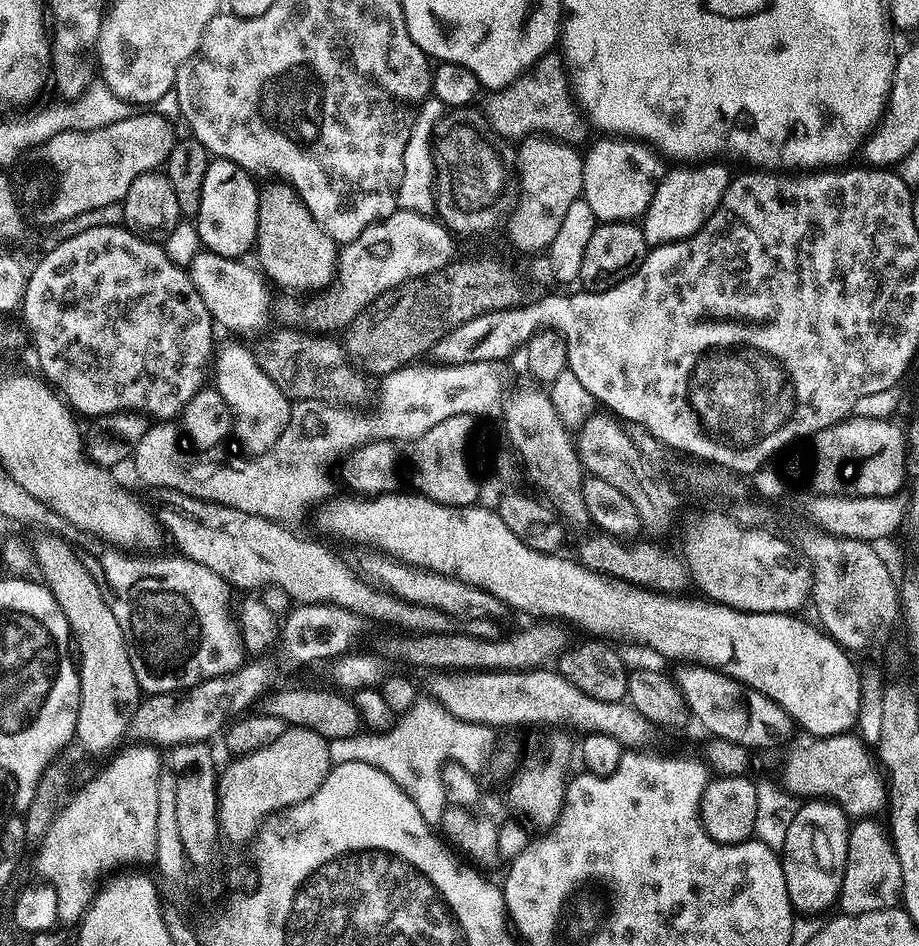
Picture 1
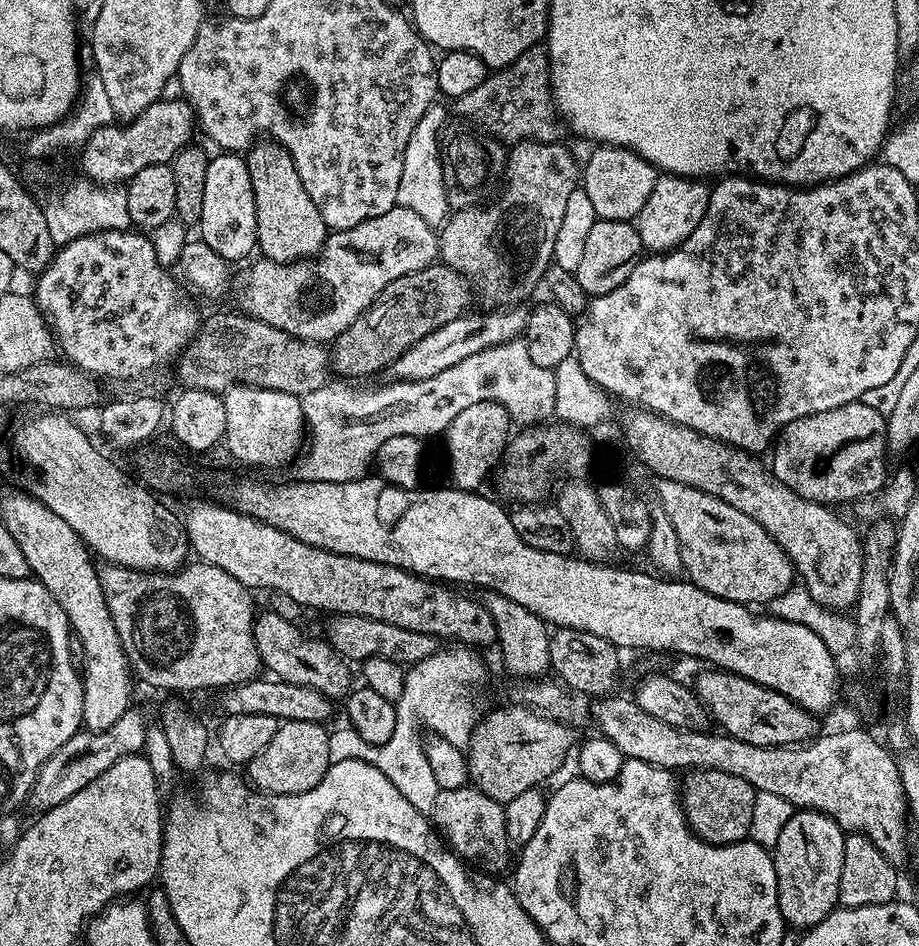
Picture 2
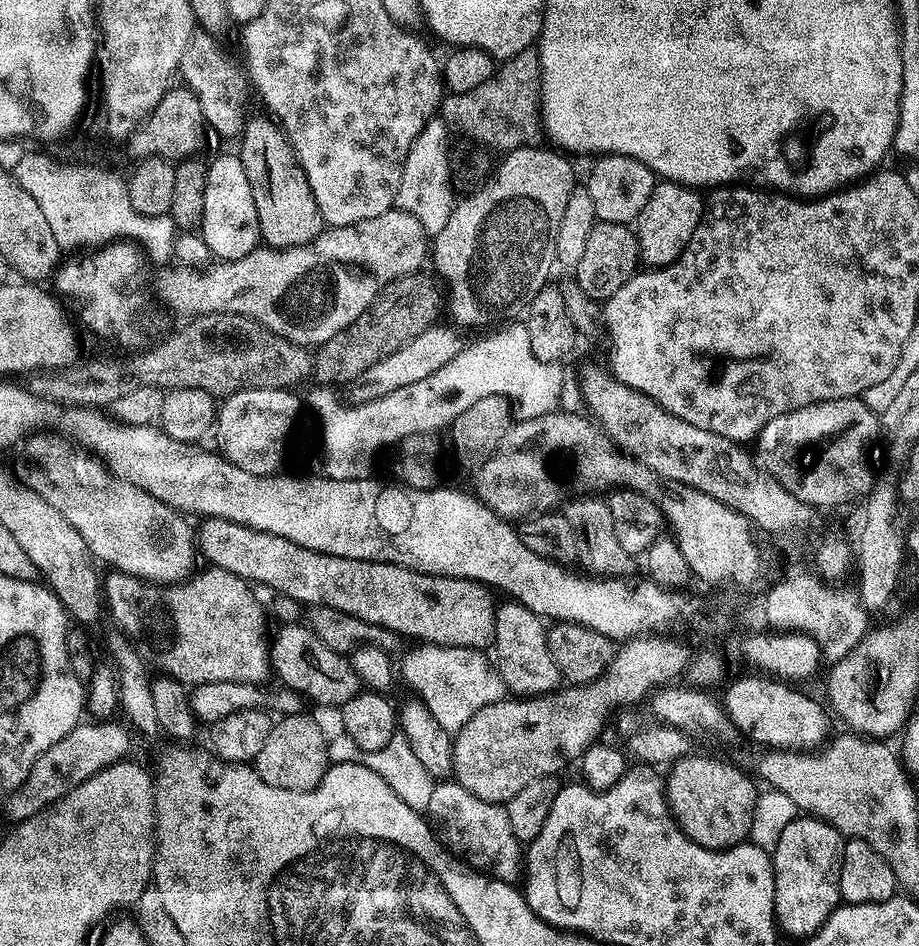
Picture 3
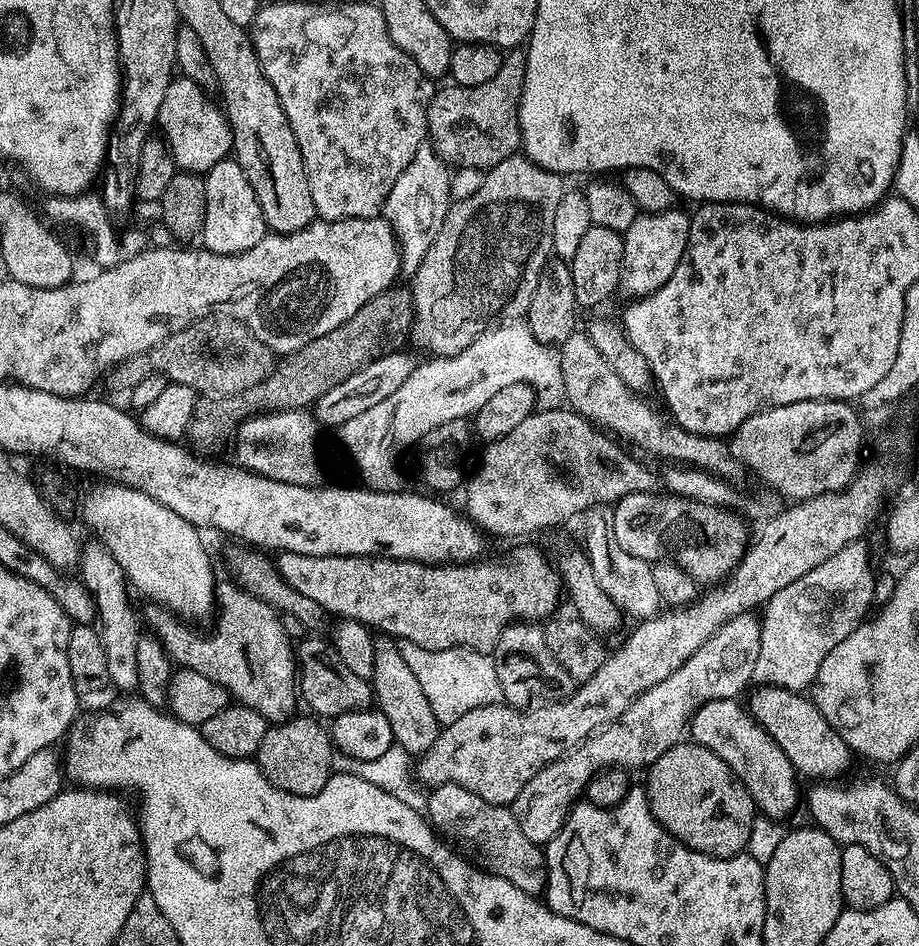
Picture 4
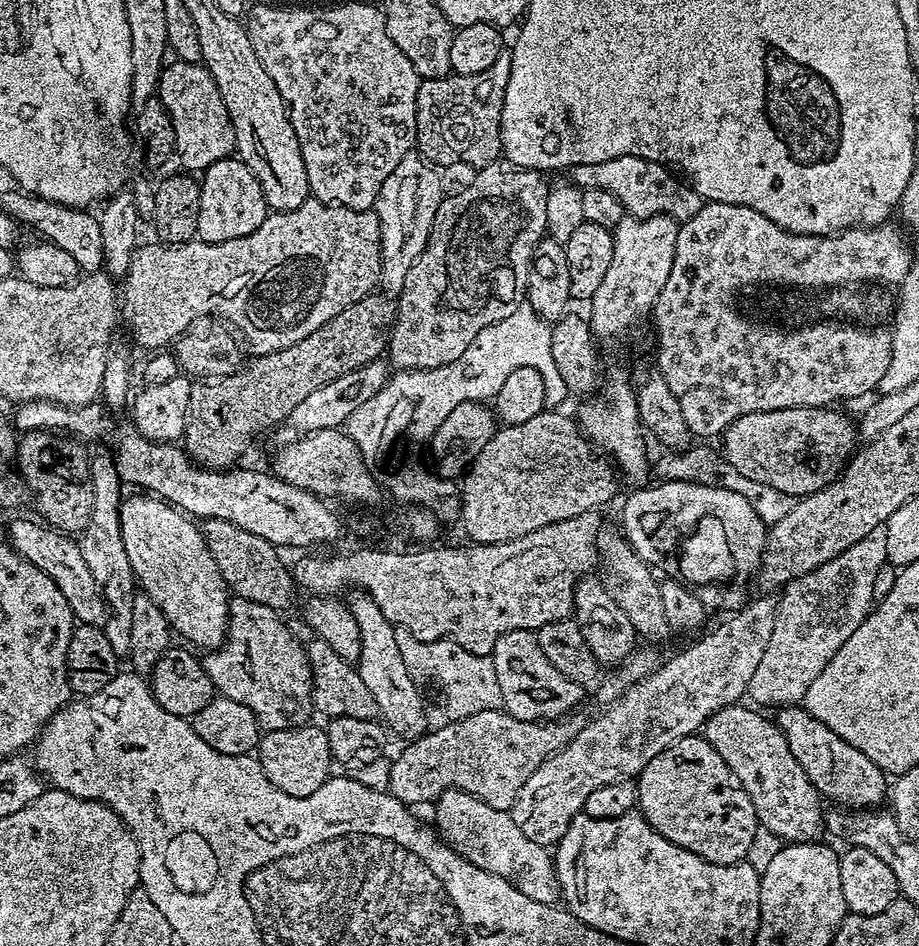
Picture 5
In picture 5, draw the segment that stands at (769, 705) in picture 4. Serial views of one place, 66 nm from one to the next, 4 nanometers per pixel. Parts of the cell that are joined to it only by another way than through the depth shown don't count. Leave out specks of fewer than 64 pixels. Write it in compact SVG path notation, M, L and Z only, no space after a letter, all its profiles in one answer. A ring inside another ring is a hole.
M784 706L775 713L776 725L782 730L786 742L790 742L790 754L798 758L798 766L806 770L806 778L815 786L825 801L845 800L856 810L872 810L885 803L890 792L886 774L862 750L850 746L830 726L822 726L803 706ZM780 712L780 713L778 713ZM778 713L778 714L776 714ZM885 780L885 781L884 781Z

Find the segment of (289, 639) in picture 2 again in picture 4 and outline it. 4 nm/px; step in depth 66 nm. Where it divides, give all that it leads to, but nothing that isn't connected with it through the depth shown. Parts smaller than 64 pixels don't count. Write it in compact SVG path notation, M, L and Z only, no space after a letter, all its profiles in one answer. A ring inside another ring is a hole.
M312 634L295 645L299 699L303 703L305 700L313 708L311 711L320 718L331 718L354 709L371 707L374 700L371 683L360 678L354 670L346 670L346 666L330 654L329 641L319 640L320 638L319 635Z

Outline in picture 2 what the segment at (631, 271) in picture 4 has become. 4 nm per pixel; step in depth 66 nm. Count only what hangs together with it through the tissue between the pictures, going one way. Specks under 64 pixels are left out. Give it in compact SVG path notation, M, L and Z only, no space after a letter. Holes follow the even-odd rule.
M657 175L650 198L646 198L646 206L642 206L634 221L644 249L652 254L663 254L686 242L706 214L709 191L709 185L700 178Z

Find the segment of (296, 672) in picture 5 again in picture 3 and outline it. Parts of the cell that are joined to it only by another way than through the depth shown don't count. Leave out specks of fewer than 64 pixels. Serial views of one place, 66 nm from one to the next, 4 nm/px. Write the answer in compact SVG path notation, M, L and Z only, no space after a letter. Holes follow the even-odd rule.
M211 566L205 569L205 572L197 571L187 582L175 586L149 584L136 576L112 570L107 573L108 577L103 577L102 596L107 609L109 606L112 610L112 616L119 625L117 627L122 629L131 643L164 664L163 671L181 684L195 686L210 682L234 682L263 685L263 680L270 676L270 631L264 621L265 605L263 608L259 598L252 593L253 585L238 574Z

